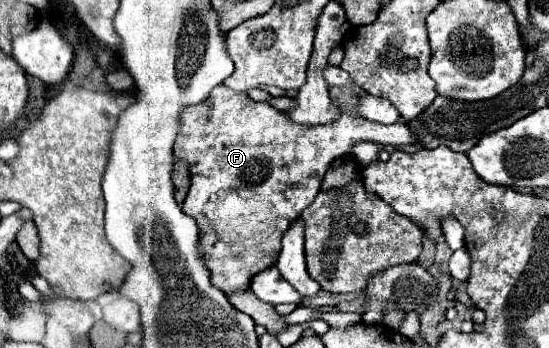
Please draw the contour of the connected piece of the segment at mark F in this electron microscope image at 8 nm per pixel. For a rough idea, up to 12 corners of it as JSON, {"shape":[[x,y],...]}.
{"shape":[[217,85],[181,111],[183,213],[225,295],[281,237],[359,141],[405,121],[305,127]]}

